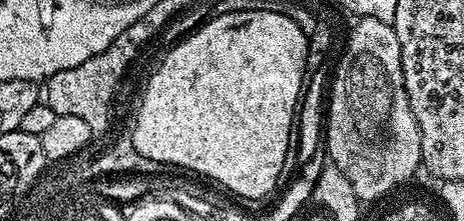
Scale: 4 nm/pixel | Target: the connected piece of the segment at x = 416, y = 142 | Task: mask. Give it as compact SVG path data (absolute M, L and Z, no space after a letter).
M365 16L355 22L357 24L348 36L348 45L340 56L336 77L333 75L330 80L330 95L326 100L327 155L332 162L343 165L353 183L357 183L359 196L376 196L393 181L400 180L400 177L412 171L420 151L420 131L406 98L398 34L390 24L380 22L373 16Z

